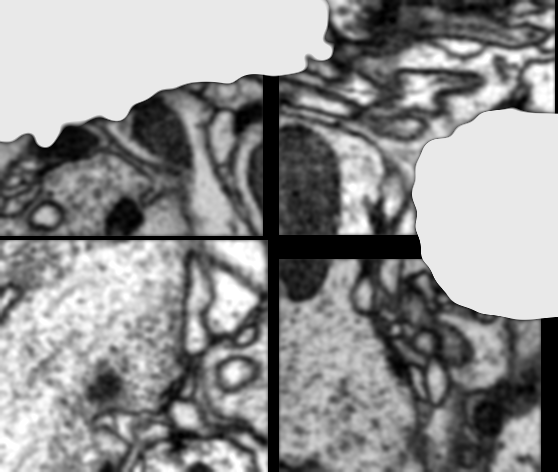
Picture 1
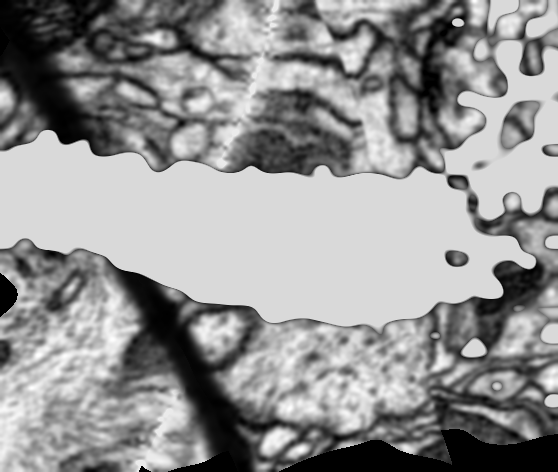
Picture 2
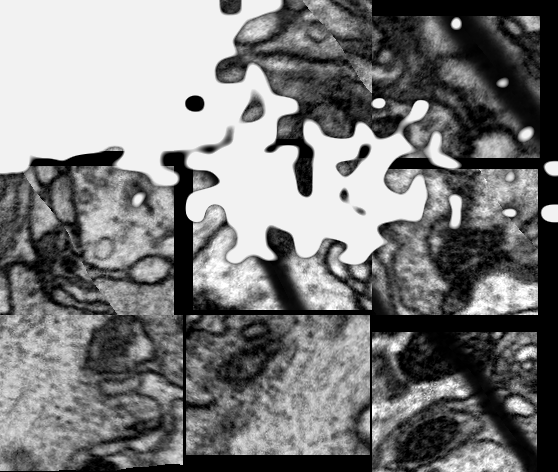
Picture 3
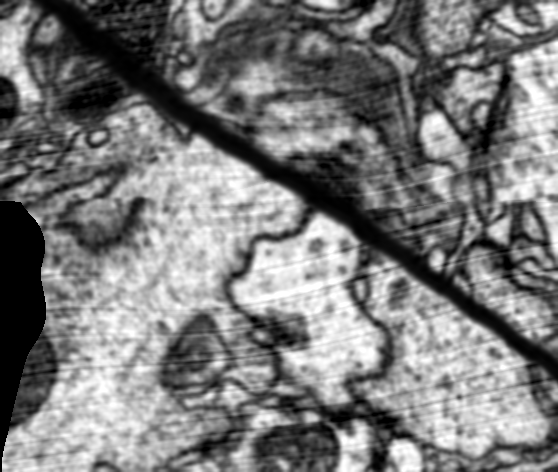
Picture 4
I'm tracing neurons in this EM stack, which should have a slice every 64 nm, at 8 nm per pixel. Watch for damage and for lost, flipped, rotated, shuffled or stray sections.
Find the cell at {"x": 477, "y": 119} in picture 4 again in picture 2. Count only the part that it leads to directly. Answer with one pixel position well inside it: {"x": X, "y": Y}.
{"x": 422, "y": 44}

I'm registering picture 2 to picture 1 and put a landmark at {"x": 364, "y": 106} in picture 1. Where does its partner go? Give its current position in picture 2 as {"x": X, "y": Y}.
{"x": 337, "y": 71}

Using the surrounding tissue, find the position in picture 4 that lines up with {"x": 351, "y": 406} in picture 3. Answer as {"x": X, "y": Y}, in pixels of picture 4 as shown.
{"x": 224, "y": 268}

